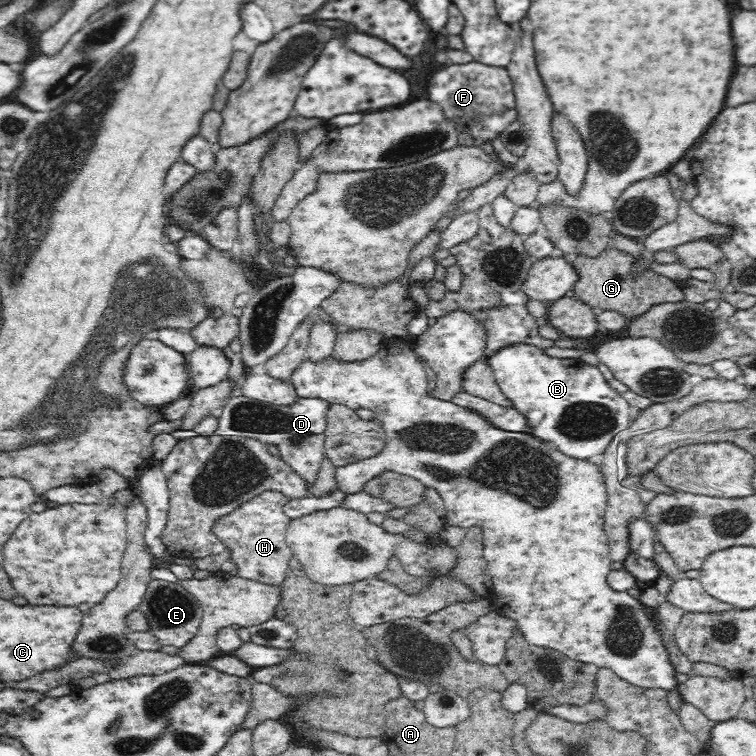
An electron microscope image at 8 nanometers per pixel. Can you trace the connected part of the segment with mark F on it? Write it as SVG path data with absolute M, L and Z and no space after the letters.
M472 61L443 67L430 78L428 98L442 108L444 117L458 129L458 134L472 136L474 146L481 147L487 142L492 144L495 138L500 138L508 125L518 120L514 86L504 66L492 68Z

